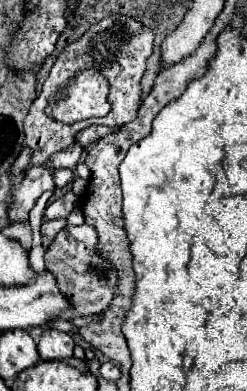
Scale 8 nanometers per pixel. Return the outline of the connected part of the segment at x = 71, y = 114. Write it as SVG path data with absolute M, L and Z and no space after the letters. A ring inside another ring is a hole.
M86 68L84 72L76 74L72 80L68 80L62 88L58 88L56 96L46 106L46 114L62 124L74 124L80 120L106 116L112 108L108 102L108 92L110 92L108 80L102 76L102 72L96 68Z

